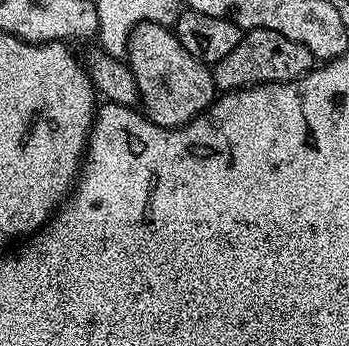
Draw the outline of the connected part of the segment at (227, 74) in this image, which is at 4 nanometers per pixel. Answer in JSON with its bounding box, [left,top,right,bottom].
[212,30,314,91]

